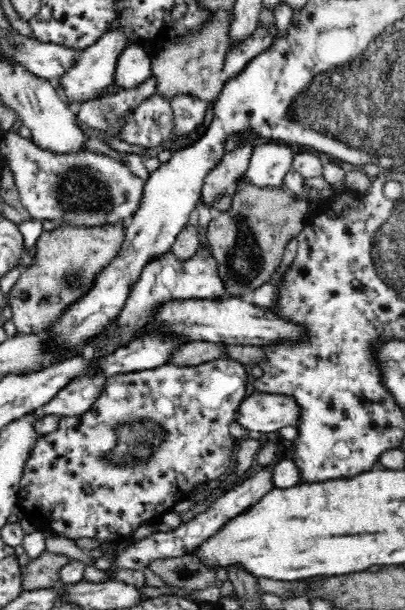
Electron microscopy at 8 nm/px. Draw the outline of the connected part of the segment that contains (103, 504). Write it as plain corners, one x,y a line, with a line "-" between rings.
228,358
208,360
206,363
196,366
188,365
180,367
176,364
164,364
154,369
128,372
106,378
103,391
98,396
92,408
85,413
73,416
60,416
56,431
41,435
36,442
32,455
28,458
25,473
21,479
21,491
19,492
18,506
23,511
25,518
33,523
37,530
54,532
66,539
80,539
90,537
99,542
109,541
117,543
130,536
137,527
144,524
159,524
162,516
172,511
174,506
191,496
192,490
199,484
211,479
224,477
228,468
228,459
232,455
232,449
237,447
235,438
230,435
228,425
238,415
240,405
246,397
246,385
248,377
244,364

